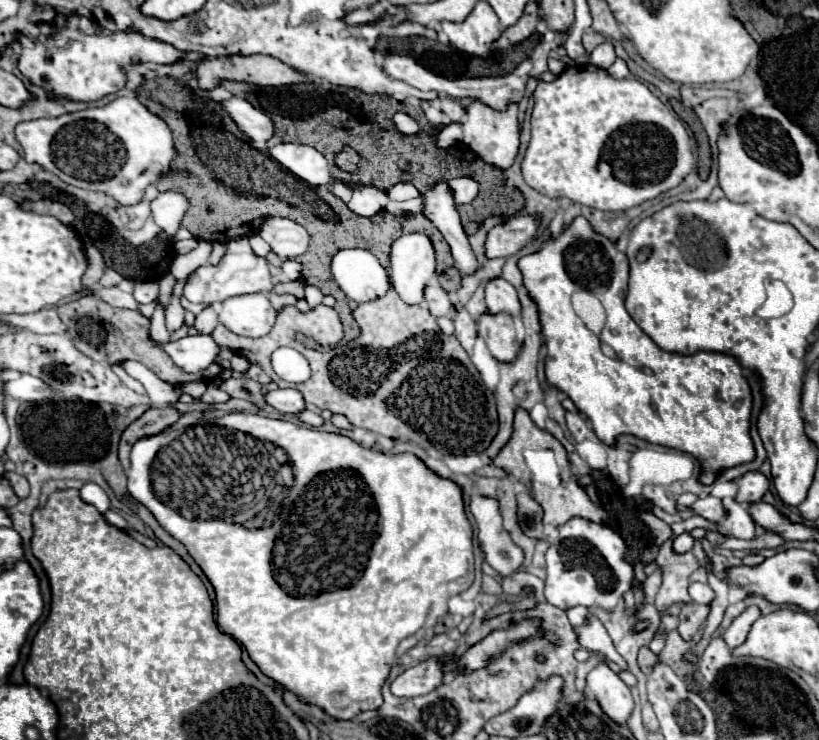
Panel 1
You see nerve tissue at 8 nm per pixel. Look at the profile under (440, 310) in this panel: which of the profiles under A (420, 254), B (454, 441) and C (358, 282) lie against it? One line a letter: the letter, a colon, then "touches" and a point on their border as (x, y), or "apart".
A: touches (424, 290)
B: touches (429, 311)
C: apart

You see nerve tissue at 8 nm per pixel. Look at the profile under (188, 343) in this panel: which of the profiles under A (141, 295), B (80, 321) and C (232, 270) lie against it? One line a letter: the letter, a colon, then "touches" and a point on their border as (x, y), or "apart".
A: apart
B: touches (181, 368)
C: apart

